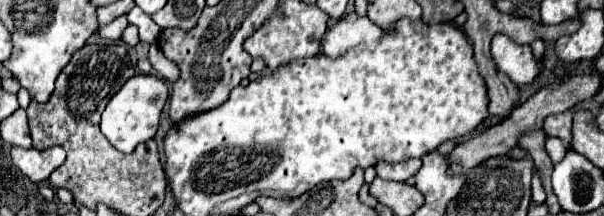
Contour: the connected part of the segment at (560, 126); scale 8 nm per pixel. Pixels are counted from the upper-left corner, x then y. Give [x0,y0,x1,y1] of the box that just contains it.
[544,110,574,150]

